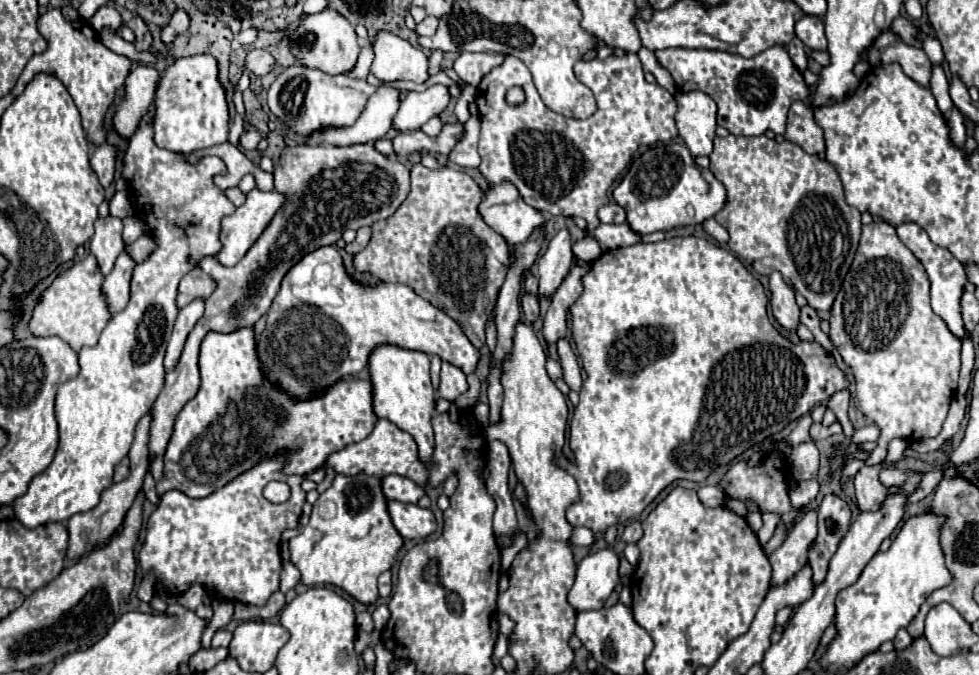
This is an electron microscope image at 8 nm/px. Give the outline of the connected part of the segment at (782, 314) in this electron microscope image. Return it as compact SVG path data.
M773 271L769 275L769 287L771 287L771 309L777 319L777 323L785 329L793 329L799 323L799 305L795 303L795 291L791 285L787 285L779 271Z

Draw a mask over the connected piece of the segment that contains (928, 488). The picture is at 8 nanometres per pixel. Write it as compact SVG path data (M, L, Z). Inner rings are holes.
M943 471L925 473L923 479L921 479L921 483L917 485L917 489L915 489L911 495L907 495L907 503L917 503L917 501L921 501L923 497L927 497L927 495L939 485L941 477L943 477Z

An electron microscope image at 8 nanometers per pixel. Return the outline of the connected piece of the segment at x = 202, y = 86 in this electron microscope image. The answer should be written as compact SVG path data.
M213 55L181 57L165 67L155 91L153 131L153 139L159 147L185 155L227 141L229 105L219 81L219 65Z

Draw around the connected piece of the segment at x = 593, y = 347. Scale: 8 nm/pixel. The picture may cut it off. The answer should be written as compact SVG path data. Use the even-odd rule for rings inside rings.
M675 236L657 243L649 243L649 245L637 243L631 247L619 247L615 251L607 251L591 263L591 271L583 277L583 287L585 289L581 297L569 309L573 339L575 339L583 369L587 373L587 379L583 381L583 389L579 393L581 401L571 421L569 445L575 453L575 463L571 463L567 457L561 457L557 459L557 465L567 469L577 479L579 491L581 491L581 501L567 509L567 519L575 527L583 525L593 529L595 535L603 533L609 525L617 525L633 517L639 517L641 511L675 479L689 479L695 483L705 481L707 475L717 465L731 463L733 459L743 455L747 449L761 445L767 437L781 433L793 421L807 415L815 405L829 401L829 397L835 391L849 387L847 375L837 367L835 359L817 341L791 343L769 323L767 297L763 291L763 285L743 267L743 263L737 257L733 257L729 251L725 251L724 248L707 239Z

